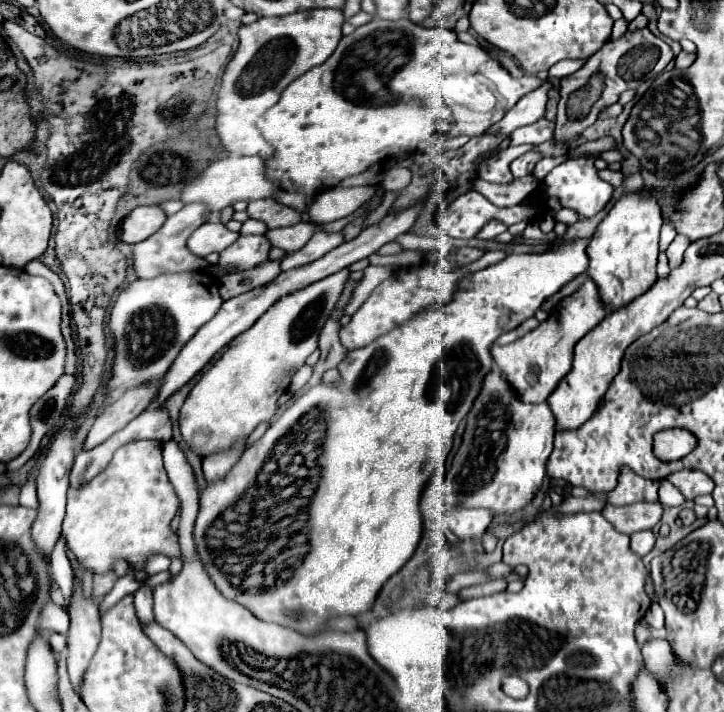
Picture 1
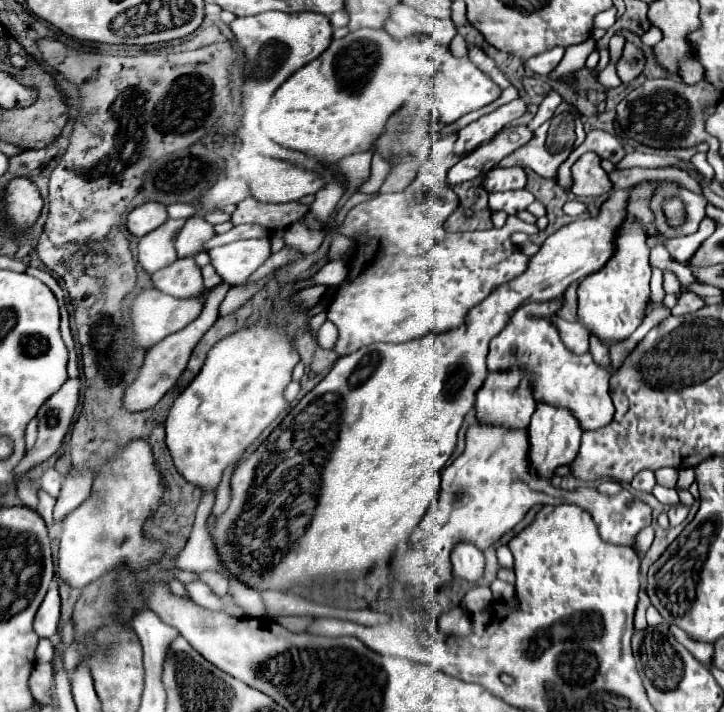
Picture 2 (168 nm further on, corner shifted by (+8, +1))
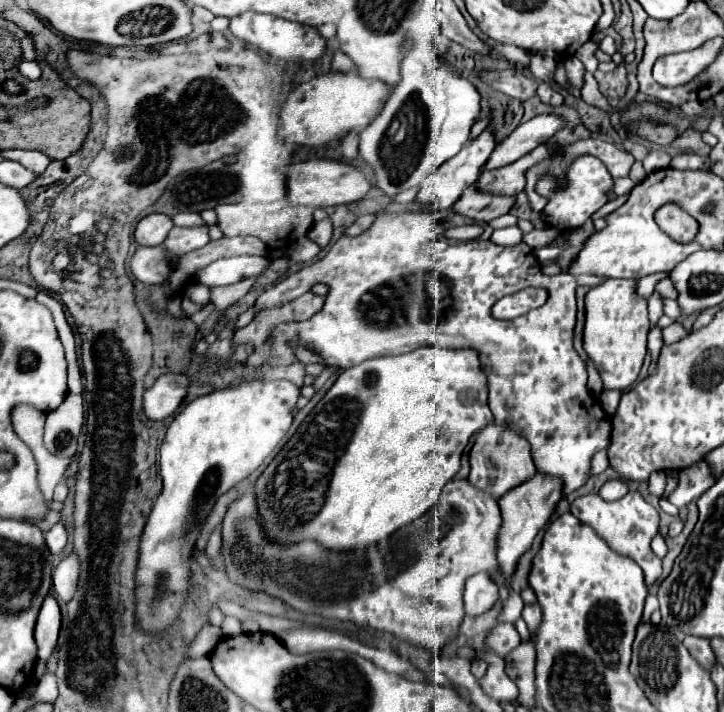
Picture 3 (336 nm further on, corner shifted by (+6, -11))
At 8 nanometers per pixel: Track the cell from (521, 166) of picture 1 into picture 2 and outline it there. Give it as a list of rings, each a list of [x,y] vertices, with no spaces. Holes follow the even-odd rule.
[[[497,166],[491,170],[485,178],[485,188],[487,192],[497,192],[497,190],[521,190],[527,184],[527,174],[523,168],[501,168]]]

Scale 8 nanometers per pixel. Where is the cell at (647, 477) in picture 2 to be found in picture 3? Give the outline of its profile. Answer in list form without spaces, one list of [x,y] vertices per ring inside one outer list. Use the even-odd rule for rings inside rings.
[[[653,472],[651,478],[649,478],[649,492],[655,494],[655,496],[661,496],[663,490],[667,486],[667,476],[665,472]]]

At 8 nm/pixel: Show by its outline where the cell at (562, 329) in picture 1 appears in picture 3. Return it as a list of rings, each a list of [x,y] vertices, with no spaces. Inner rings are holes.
[[[489,424],[487,430],[481,430],[481,434],[475,440],[475,446],[471,448],[469,462],[471,462],[469,482],[487,492],[489,496],[493,496],[495,500],[499,500],[511,488],[521,486],[535,476],[533,460],[529,456],[529,444],[525,444],[525,438],[513,430],[495,428],[495,424]]]

